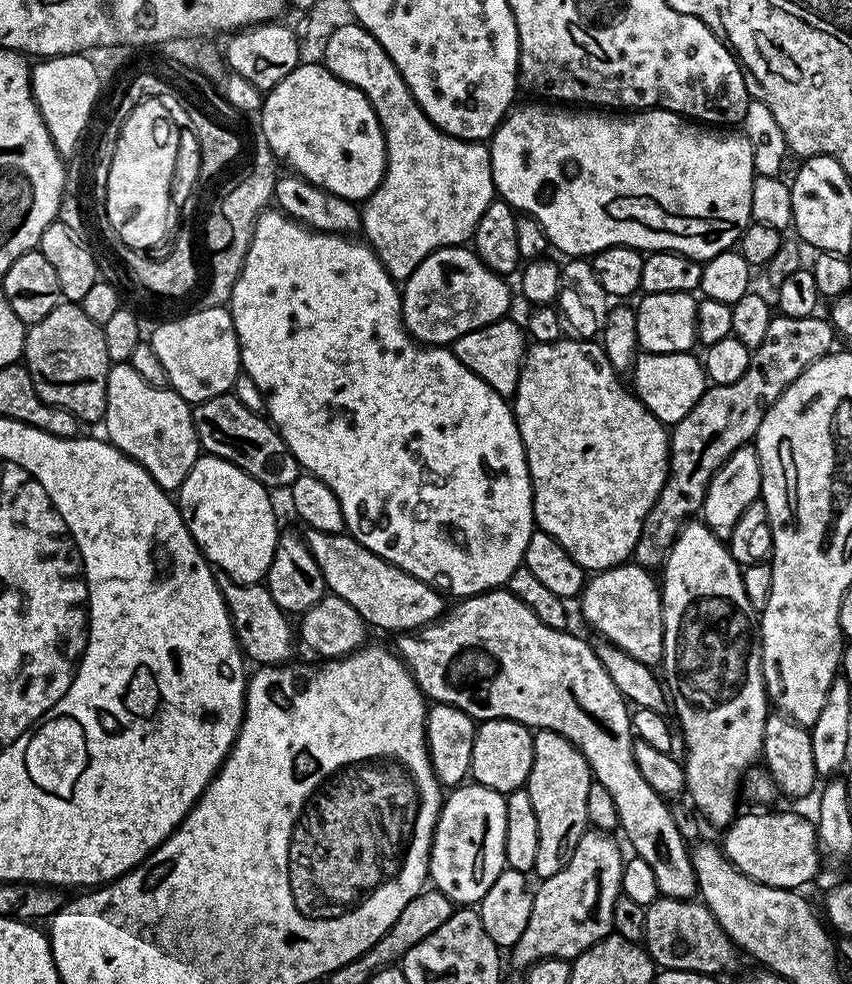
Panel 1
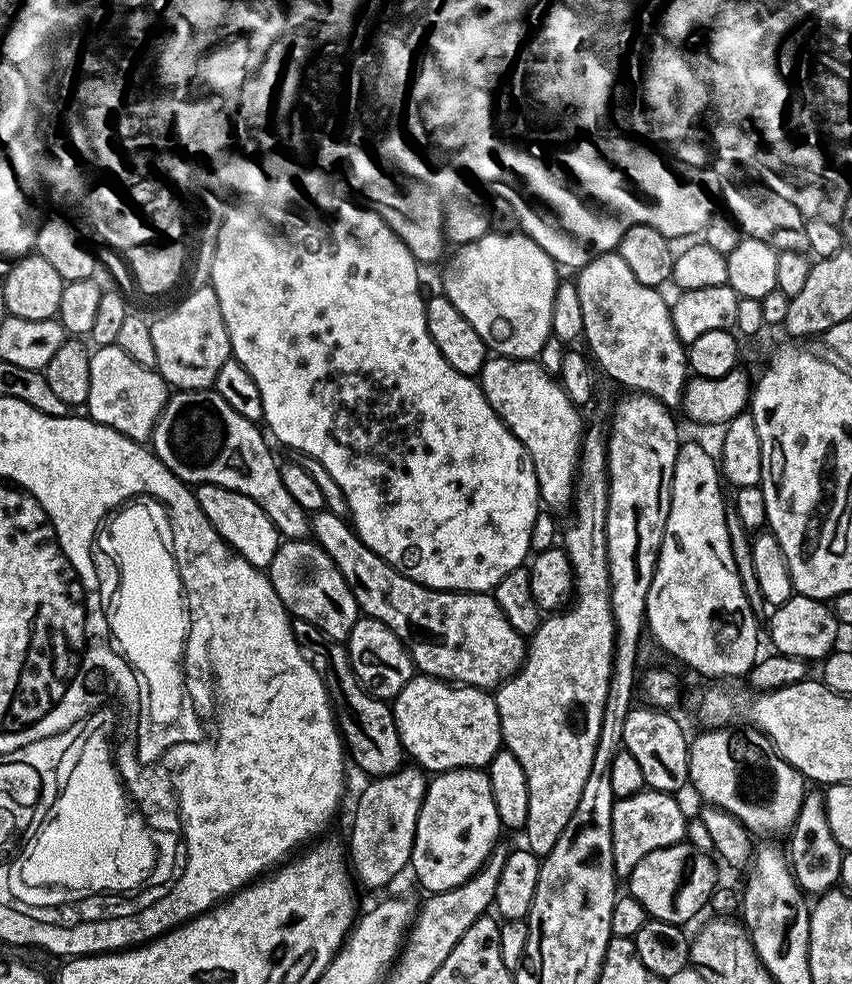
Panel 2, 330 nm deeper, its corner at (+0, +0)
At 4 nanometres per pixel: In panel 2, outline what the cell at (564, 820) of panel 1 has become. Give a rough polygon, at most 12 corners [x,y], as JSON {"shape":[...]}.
{"shape":[[581,435],[572,612],[494,692],[541,858],[578,810],[612,677],[607,435]]}

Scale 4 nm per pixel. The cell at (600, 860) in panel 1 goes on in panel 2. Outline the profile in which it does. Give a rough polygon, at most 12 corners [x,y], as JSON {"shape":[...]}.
{"shape":[[670,792],[621,796],[612,861],[627,878],[654,850],[685,839]]}

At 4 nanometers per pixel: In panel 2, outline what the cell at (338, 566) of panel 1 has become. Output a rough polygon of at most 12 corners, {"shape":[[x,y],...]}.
{"shape":[[176,390],[151,451],[189,486],[246,494],[284,540],[310,516],[265,433],[215,390]]}

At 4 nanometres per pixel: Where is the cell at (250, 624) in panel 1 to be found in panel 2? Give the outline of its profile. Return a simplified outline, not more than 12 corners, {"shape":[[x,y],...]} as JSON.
{"shape":[[305,620],[294,638],[324,677],[347,751],[368,778],[405,763],[385,701],[347,647]]}

